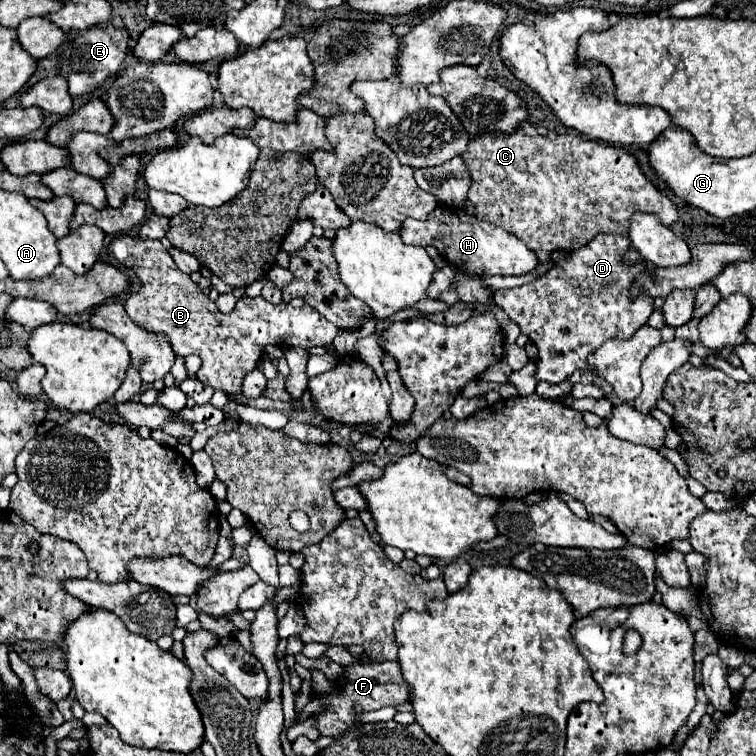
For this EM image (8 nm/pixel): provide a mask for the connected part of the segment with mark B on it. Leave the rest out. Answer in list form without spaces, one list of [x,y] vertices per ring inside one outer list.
[[[121,235],[109,243],[107,251],[113,253],[113,257],[131,269],[141,281],[141,289],[129,295],[125,301],[127,315],[141,329],[165,335],[175,355],[199,355],[201,369],[197,371],[197,379],[213,389],[239,393],[243,377],[251,371],[251,367],[257,367],[265,345],[309,349],[327,345],[341,333],[337,325],[315,313],[315,309],[309,305],[303,309],[295,309],[289,303],[273,305],[261,295],[243,295],[231,313],[221,313],[217,305],[203,293],[203,289],[175,265],[169,251],[163,249],[159,241]]]

